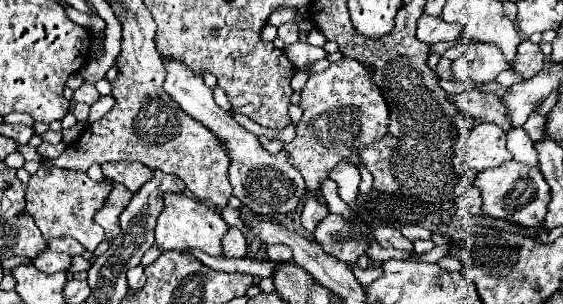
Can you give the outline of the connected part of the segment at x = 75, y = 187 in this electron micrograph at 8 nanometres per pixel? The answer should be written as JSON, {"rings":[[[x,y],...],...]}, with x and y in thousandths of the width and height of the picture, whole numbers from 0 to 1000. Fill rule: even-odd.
{"rings":[[[73,539],[69,559],[55,579],[48,612],[48,691],[62,717],[66,750],[73,757],[80,789],[94,783],[133,783],[158,829],[165,829],[183,789],[183,750],[165,730],[169,697],[183,678],[190,638],[197,625],[197,599],[165,599],[151,566],[108,559],[94,539]],[[137,704],[137,711],[126,711]]]}

